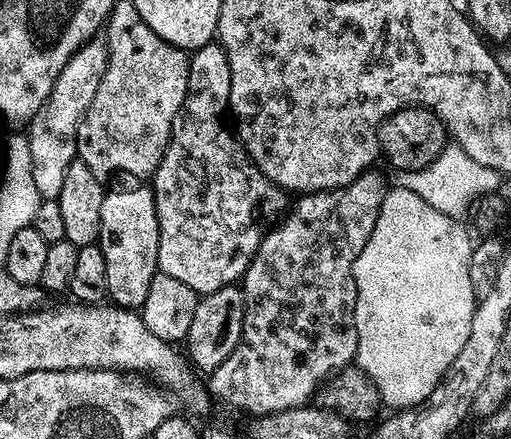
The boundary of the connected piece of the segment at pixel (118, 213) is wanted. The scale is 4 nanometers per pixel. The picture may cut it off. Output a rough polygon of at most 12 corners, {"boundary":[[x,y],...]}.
{"boundary":[[149,186],[107,192],[108,296],[139,310],[158,272]]}

